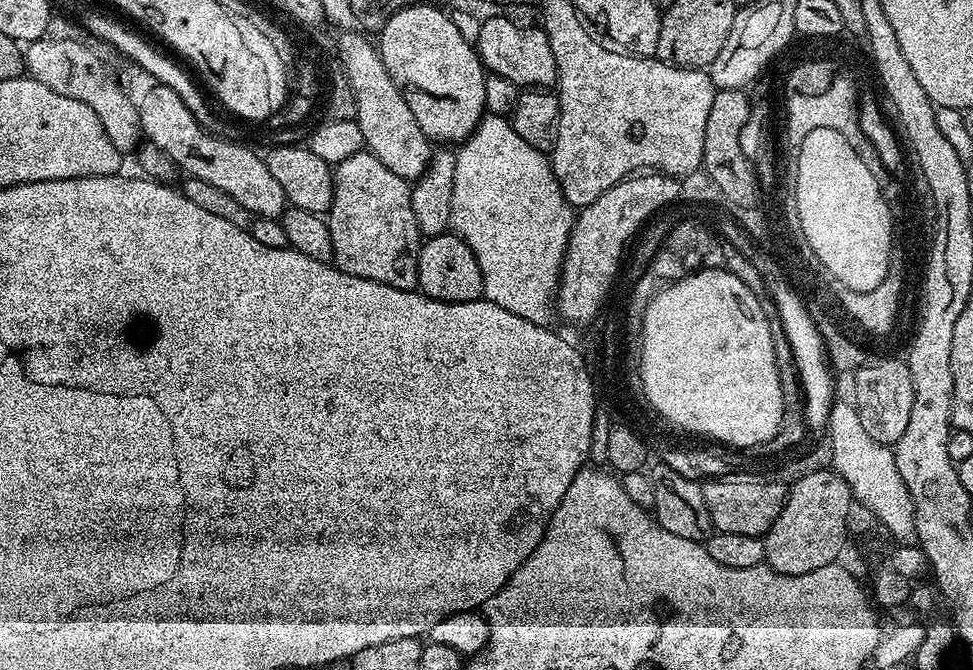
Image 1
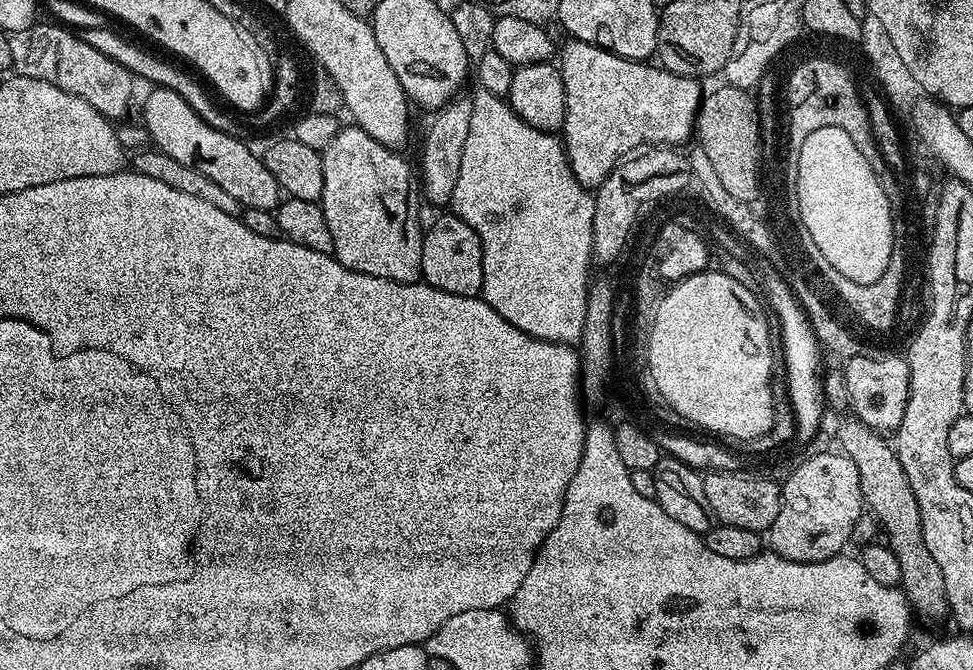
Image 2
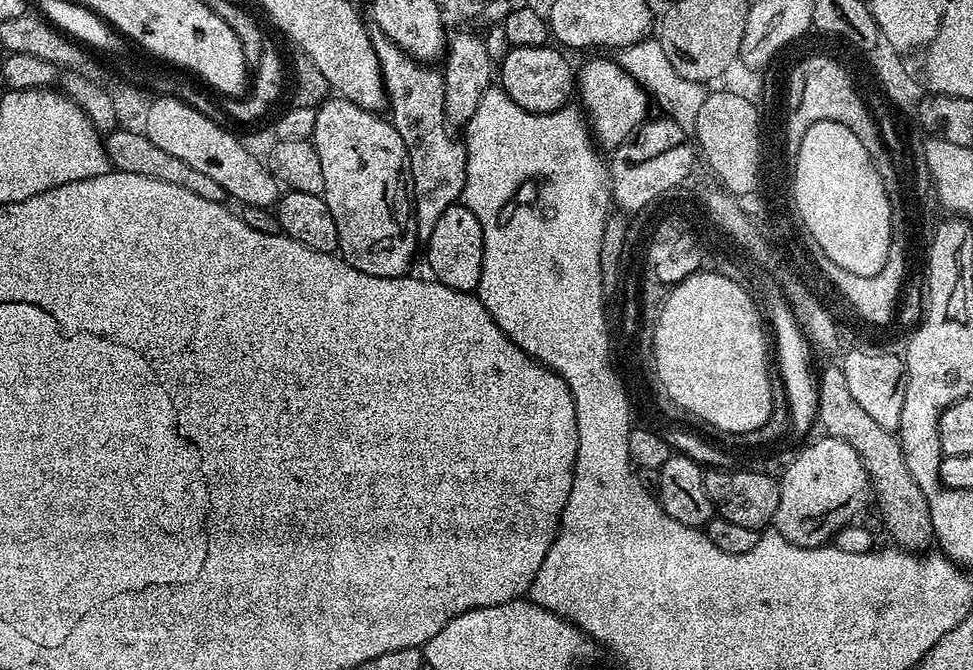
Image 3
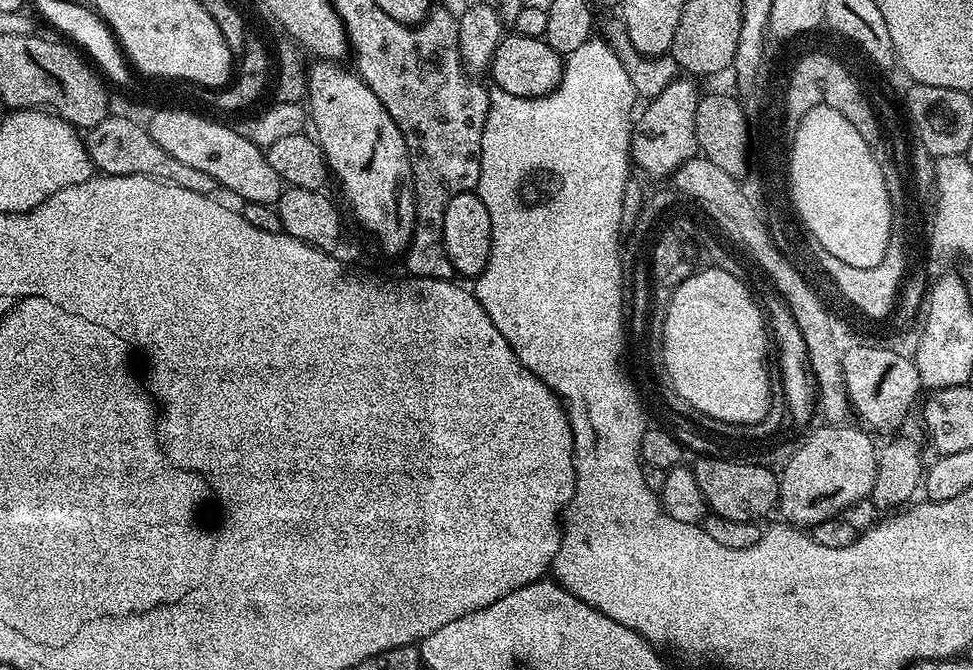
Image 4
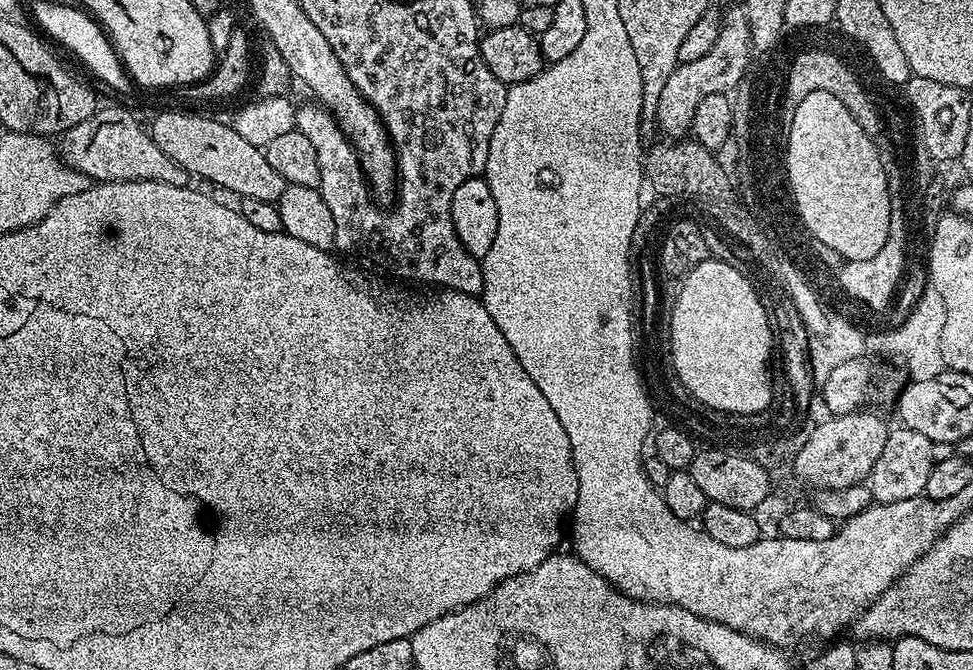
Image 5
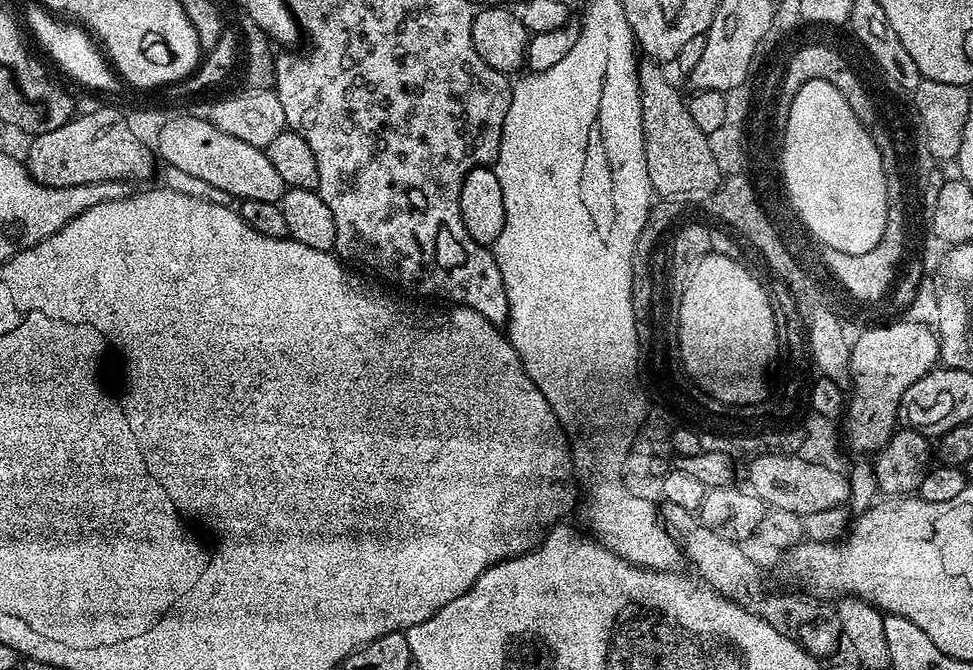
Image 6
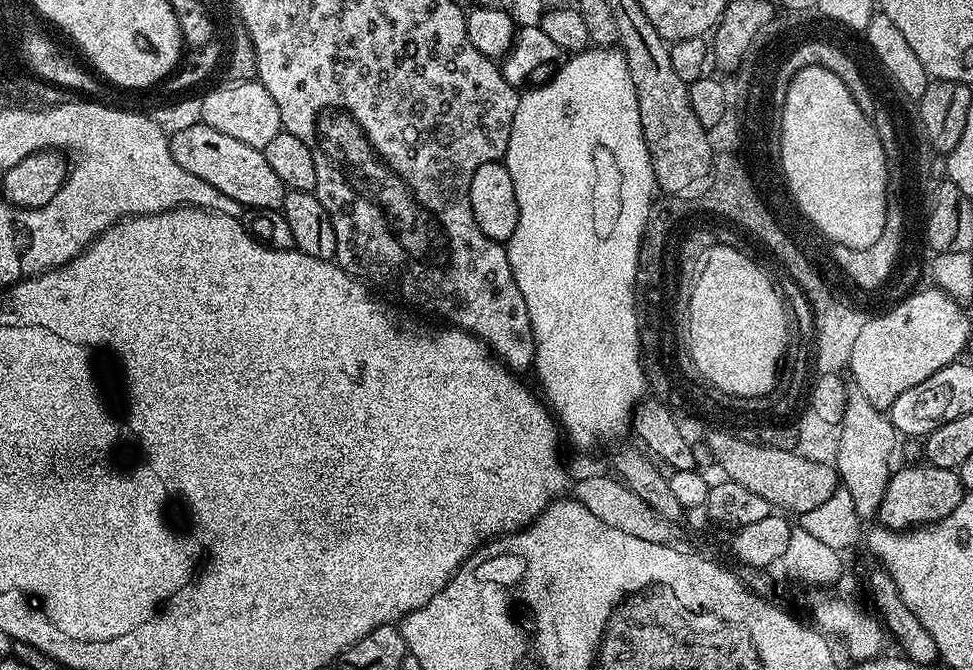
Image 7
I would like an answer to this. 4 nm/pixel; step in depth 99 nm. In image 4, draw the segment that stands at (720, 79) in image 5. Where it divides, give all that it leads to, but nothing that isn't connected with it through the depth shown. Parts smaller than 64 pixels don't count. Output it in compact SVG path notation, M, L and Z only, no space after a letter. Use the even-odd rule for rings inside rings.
M692 78L674 79L657 97L643 105L644 113L642 108L634 124L636 159L648 169L649 174L664 173L668 168L675 170L680 160L698 152L694 118L702 92L696 89L696 84Z

